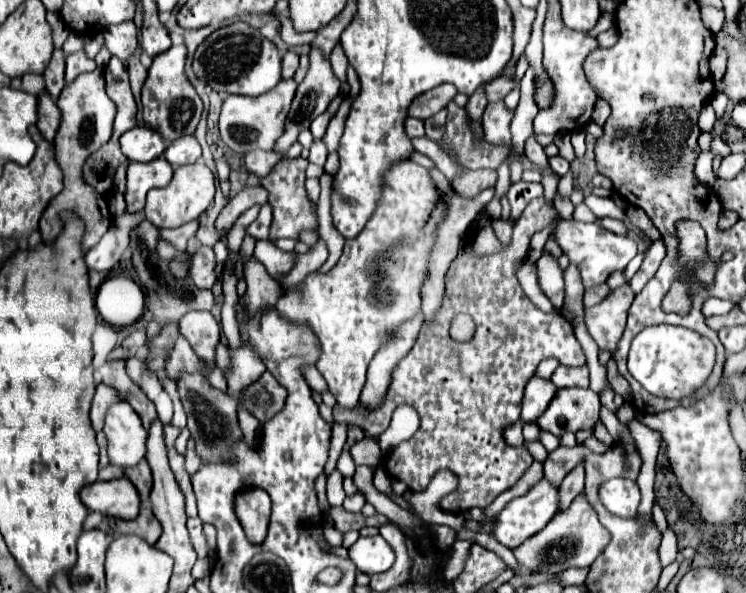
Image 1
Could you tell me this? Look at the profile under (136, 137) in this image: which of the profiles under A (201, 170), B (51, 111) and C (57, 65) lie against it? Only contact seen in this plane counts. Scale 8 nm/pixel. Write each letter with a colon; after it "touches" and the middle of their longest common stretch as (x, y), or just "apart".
A: apart
B: apart
C: apart

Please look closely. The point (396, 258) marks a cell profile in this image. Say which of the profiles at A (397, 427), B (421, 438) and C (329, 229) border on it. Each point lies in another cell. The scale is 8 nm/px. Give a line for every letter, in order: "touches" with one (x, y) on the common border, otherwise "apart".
A: apart
B: touches (347, 407)
C: touches (336, 261)

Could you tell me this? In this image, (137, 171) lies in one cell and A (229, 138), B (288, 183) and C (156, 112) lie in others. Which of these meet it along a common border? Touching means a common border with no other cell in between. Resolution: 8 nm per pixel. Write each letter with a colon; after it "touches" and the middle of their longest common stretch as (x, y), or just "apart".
A: apart
B: apart
C: apart

